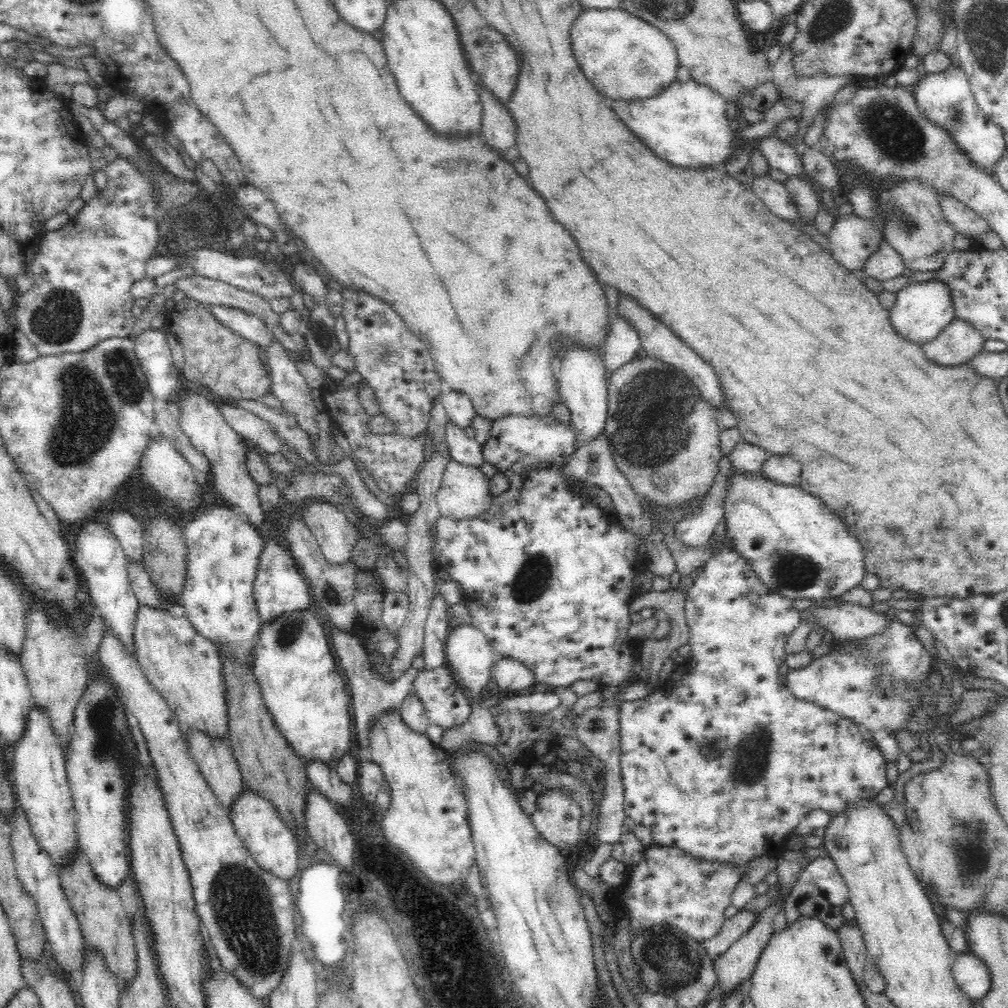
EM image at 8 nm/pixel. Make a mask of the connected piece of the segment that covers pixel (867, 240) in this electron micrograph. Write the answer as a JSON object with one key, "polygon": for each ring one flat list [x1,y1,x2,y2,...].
{"polygon":[[846,216,834,223,827,237,830,241,829,254,834,261,846,271,857,273,880,248,883,234,871,220]]}

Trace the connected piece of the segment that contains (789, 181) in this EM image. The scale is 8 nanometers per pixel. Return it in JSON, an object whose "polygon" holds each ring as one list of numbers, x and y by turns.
{"polygon":[[788,176,784,180,784,184,792,202,796,205,799,218,812,225,820,205,815,185,810,179,798,178,797,176]]}

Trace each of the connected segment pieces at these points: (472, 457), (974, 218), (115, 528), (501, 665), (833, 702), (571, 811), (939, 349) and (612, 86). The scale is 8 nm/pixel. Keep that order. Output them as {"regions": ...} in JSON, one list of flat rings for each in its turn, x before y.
{"regions":[[[451,420,446,422,446,443,450,451,451,460,466,466,481,467,484,464,481,444,470,439,464,429,458,428]],[[948,195,939,197,943,217,950,223,957,233,977,241,978,236,987,232,989,225,982,217,978,216,957,198]],[[119,511,108,518,105,526,122,545,127,561,142,562,144,527,138,517,132,516,130,512]],[[498,657,491,676,500,692,524,693,536,688,534,673,523,662,510,657]],[[894,618,880,634,853,641,849,651,834,649,803,668,790,669,785,686,796,698,813,702,858,725,864,740,871,741,888,764,902,754,896,732,907,728,912,712,920,705,918,686,931,671,931,654,914,631,914,626]],[[548,789,537,796,531,821,538,834,561,851,574,854,580,840,581,808,567,792]],[[955,318,936,338,921,347,932,363,957,366,968,363,980,353,985,340,968,321]],[[620,7,613,9,586,9,577,14,574,26,570,27,569,39,571,47,580,68,586,78,594,84,596,90,608,94,614,100,623,100,627,103,638,99,653,97,662,92,671,82,676,81,676,72,679,67,679,58,674,43,669,36,664,34,658,27,645,22,638,15]]]}

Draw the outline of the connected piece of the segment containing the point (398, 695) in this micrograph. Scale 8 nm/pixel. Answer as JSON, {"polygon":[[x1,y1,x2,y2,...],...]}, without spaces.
{"polygon":[[331,627,330,642,332,642,334,654,340,658,340,667,344,677,347,679,347,686,352,690,350,701,351,706,354,707,354,716,356,717,356,726,354,728,356,728,358,733,358,741,360,741,361,751,363,752,362,758,366,758,369,757,368,750,370,748,368,728,372,726,372,722,378,716,384,714,384,711,396,710,402,705,403,700,411,693,412,682,416,680,420,670,411,666,396,680,384,680,379,674,370,669,369,657,363,648,362,641,357,636,354,636,353,633,348,633,348,631,338,629,338,627]]}

